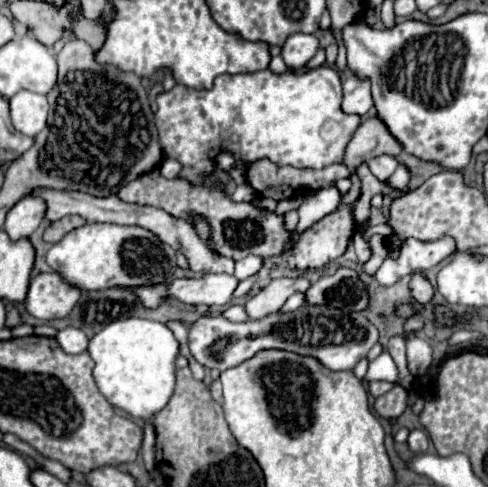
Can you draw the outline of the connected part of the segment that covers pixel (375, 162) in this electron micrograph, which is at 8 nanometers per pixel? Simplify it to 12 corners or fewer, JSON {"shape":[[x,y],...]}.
{"shape":[[376,156],[368,162],[370,172],[386,182],[396,170],[394,156]]}

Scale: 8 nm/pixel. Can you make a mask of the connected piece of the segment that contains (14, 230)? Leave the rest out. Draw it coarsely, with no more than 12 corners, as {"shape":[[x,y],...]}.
{"shape":[[40,196],[22,198],[6,216],[12,240],[30,236],[44,220]]}

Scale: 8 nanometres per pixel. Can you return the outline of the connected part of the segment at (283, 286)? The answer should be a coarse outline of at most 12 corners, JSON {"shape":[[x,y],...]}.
{"shape":[[304,276],[272,280],[246,302],[250,320],[278,312],[294,292],[306,292]]}

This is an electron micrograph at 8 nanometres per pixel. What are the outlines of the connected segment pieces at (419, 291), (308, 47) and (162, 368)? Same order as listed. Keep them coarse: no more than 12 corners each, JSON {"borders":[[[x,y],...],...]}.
{"borders":[[[412,274],[408,288],[416,302],[428,304],[432,284],[422,274]],[[292,34],[282,46],[288,68],[300,70],[318,50],[314,34]],[[114,320],[90,340],[94,380],[144,420],[176,386],[178,340],[154,320]]]}

